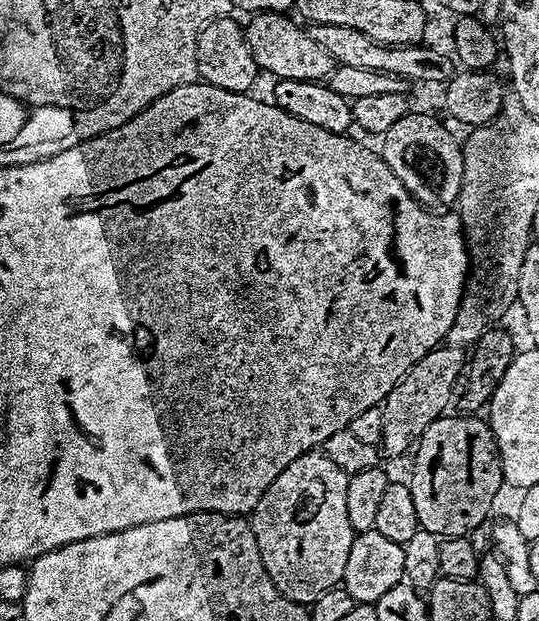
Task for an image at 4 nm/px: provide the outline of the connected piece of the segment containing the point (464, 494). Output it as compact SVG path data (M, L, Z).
M447 413L432 421L416 444L414 472L408 476L419 528L437 537L466 537L490 515L498 490L504 487L502 461L489 422L474 413Z

